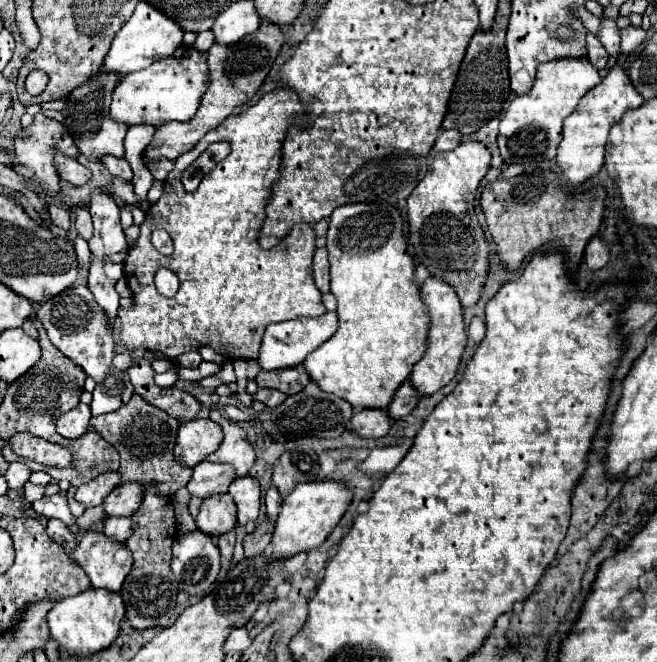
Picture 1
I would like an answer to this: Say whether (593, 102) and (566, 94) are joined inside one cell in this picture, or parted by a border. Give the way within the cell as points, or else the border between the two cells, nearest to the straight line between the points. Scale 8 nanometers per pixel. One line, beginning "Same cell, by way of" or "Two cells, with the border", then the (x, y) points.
Two cells, with the border (557, 149), (563, 137), (562, 127), (564, 119), (575, 111), (583, 96), (586, 96), (587, 92), (596, 88), (597, 84), (602, 82), (602, 79)

